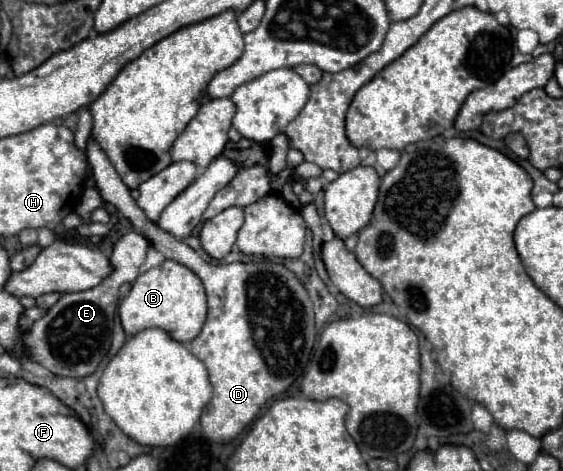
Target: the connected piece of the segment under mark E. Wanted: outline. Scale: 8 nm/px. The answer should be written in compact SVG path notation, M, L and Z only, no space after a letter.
M131 231L123 235L111 253L111 265L115 271L101 285L89 291L63 293L59 301L49 309L49 313L39 321L35 321L33 327L29 327L29 331L23 337L25 349L29 351L29 359L41 363L43 367L47 367L51 373L59 377L81 379L91 375L111 347L113 317L119 303L119 287L123 283L137 279L147 249L149 249L149 241L139 231Z

